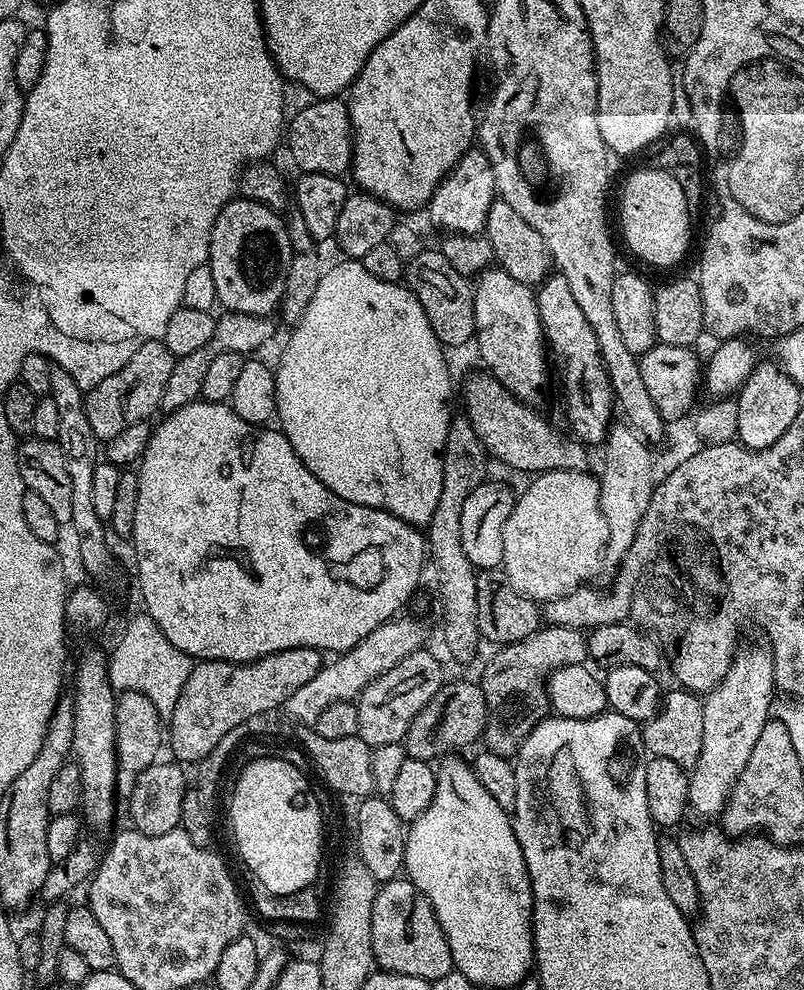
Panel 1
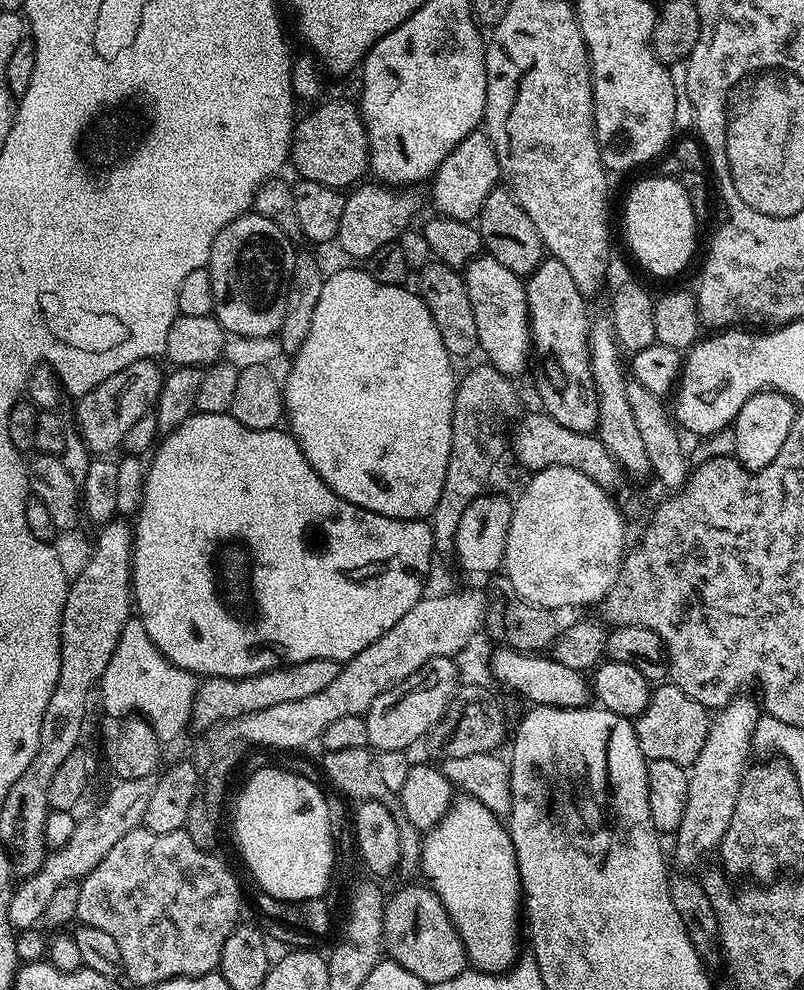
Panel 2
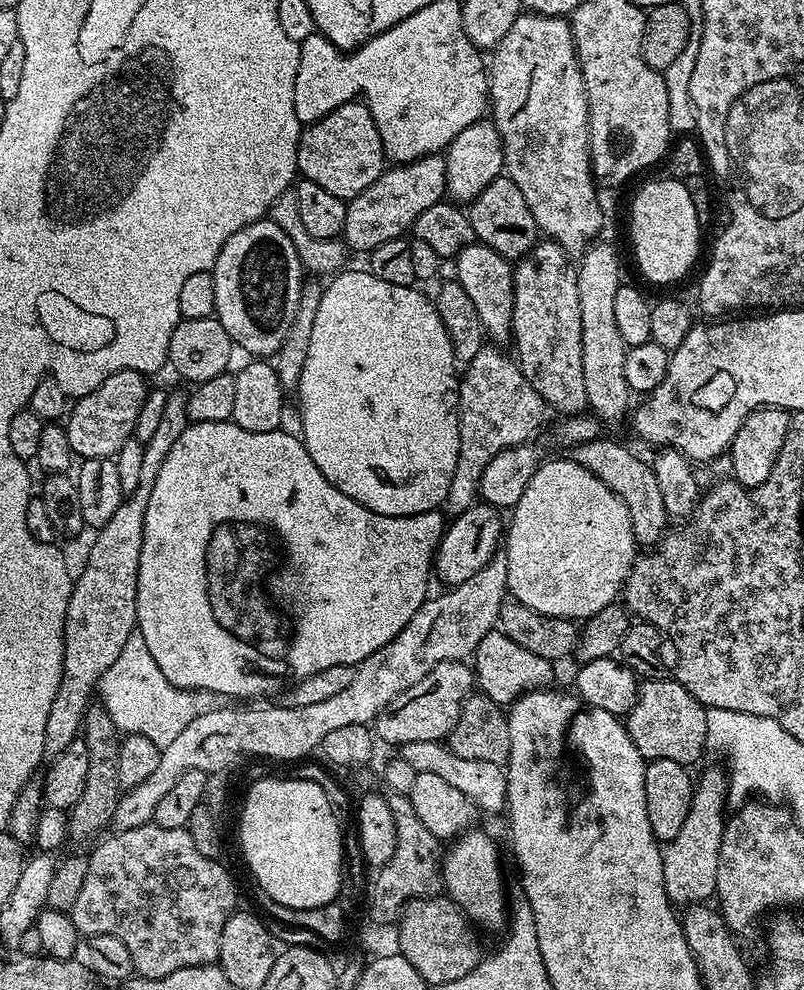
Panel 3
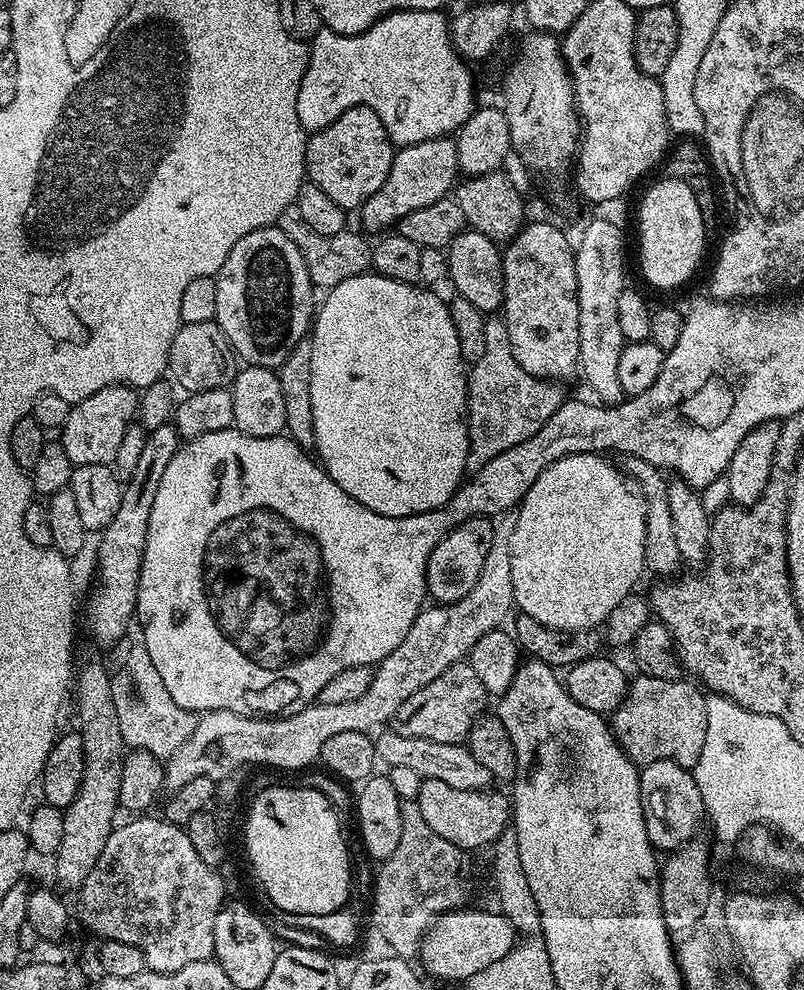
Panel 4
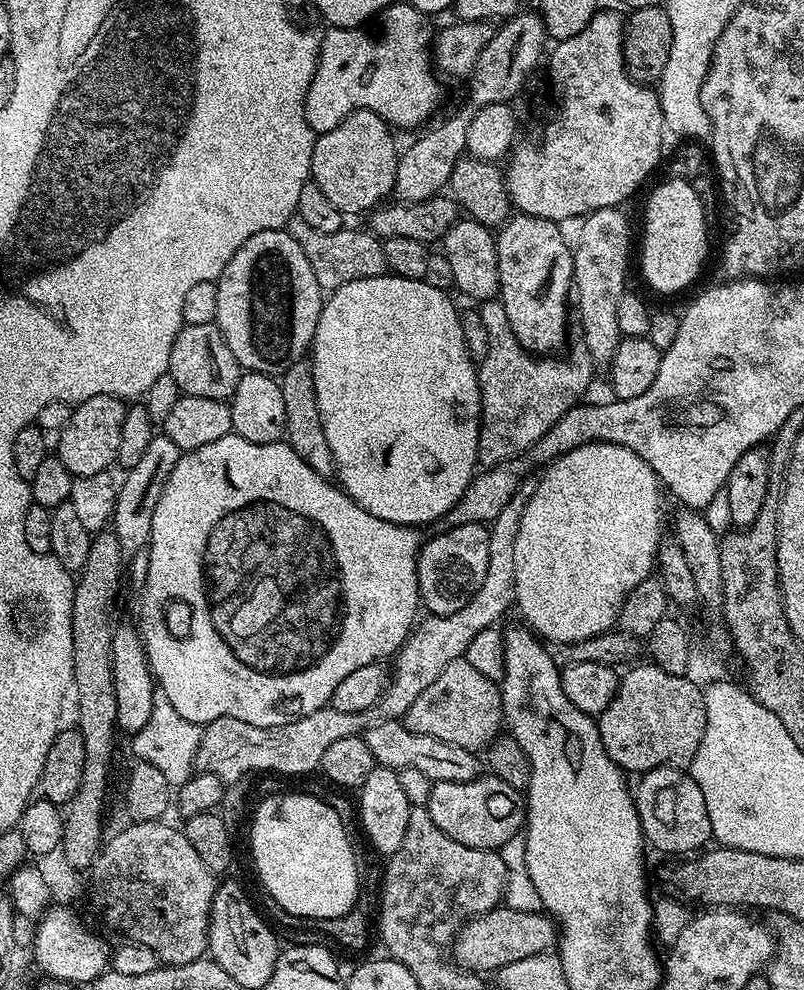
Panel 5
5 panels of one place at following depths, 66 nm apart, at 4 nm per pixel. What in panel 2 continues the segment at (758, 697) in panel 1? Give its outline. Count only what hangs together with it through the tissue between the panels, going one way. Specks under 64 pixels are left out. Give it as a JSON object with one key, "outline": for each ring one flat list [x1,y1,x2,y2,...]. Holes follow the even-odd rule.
{"outline":[[741,694,719,709,709,723,706,745,687,769,686,809,674,833,674,856,680,865,696,865,706,854,713,853,725,836,737,805,738,790,748,769,753,732,759,717,759,703,748,694]]}

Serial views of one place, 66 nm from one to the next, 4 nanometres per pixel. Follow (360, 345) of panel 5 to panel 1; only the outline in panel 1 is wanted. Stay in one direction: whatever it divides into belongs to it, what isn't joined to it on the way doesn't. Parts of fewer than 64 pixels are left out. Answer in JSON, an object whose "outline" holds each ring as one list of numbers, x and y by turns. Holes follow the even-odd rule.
{"outline":[[344,258,341,264,325,271,318,282,318,290,310,298,310,306,302,314,302,318,291,329,292,337,280,356,280,365,275,365,276,374,276,416,279,431,294,446,294,454,302,458,306,470,322,482,338,498,346,498,346,502,354,502,358,506,377,508,380,512,394,514,400,520,413,526,427,526,431,514,428,508,438,506,438,498,442,495,442,474,444,473,444,443,448,437,450,415,448,416,448,399,452,396,452,376,448,373,446,349,434,334,430,326,430,318,426,318,426,310,422,302,403,283,391,284,382,282,382,278,374,278,370,270,359,259]]}

